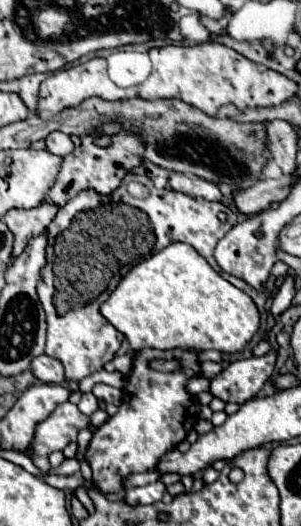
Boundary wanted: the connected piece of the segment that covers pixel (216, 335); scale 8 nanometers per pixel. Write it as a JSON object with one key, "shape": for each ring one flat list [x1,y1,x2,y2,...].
{"shape":[[175,242,153,254,151,258,135,264,127,276,117,284,111,296,101,304,99,312,109,320,121,334,125,334,131,350,141,348,191,348,191,350,219,350,239,352,259,330,259,312,251,296,223,280,189,244]]}

